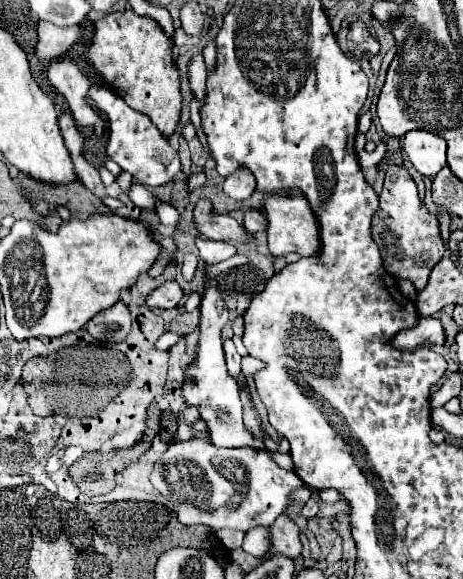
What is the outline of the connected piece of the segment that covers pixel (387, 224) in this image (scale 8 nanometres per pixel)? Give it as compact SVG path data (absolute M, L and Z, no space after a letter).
M392 165L386 171L380 209L372 219L372 237L380 247L384 269L396 279L410 279L416 291L424 289L432 267L442 259L446 247L440 239L438 219L420 201L416 183L404 167Z

